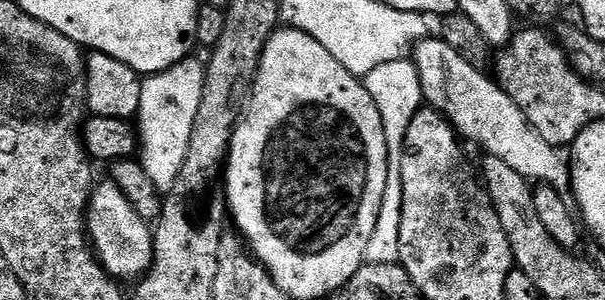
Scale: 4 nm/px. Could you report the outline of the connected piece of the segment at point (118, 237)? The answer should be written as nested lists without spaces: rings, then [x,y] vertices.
[[[104,182],[104,186],[94,187],[91,200],[87,204],[87,232],[93,243],[95,257],[116,280],[142,279],[155,261],[152,227],[135,211],[133,204],[129,204],[129,200],[116,188],[114,182]]]

